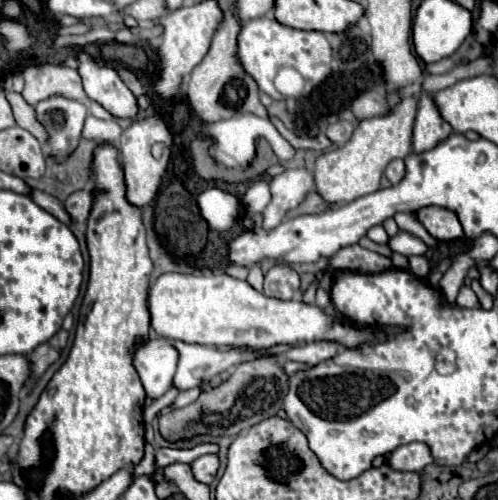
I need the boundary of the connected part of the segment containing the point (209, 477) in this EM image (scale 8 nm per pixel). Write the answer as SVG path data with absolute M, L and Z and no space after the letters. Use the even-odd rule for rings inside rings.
M205 454L197 460L193 460L191 468L193 468L193 474L197 476L197 480L211 484L217 476L217 470L219 470L219 456L217 454Z

